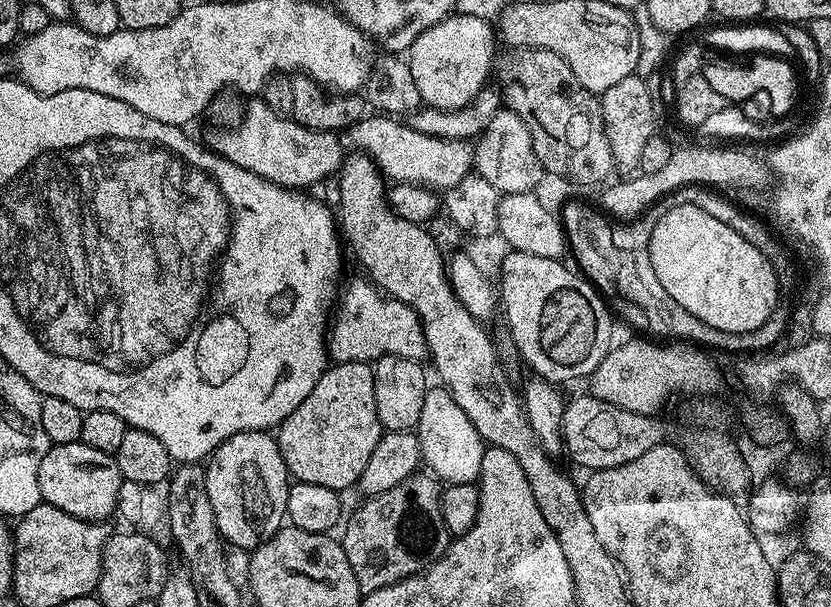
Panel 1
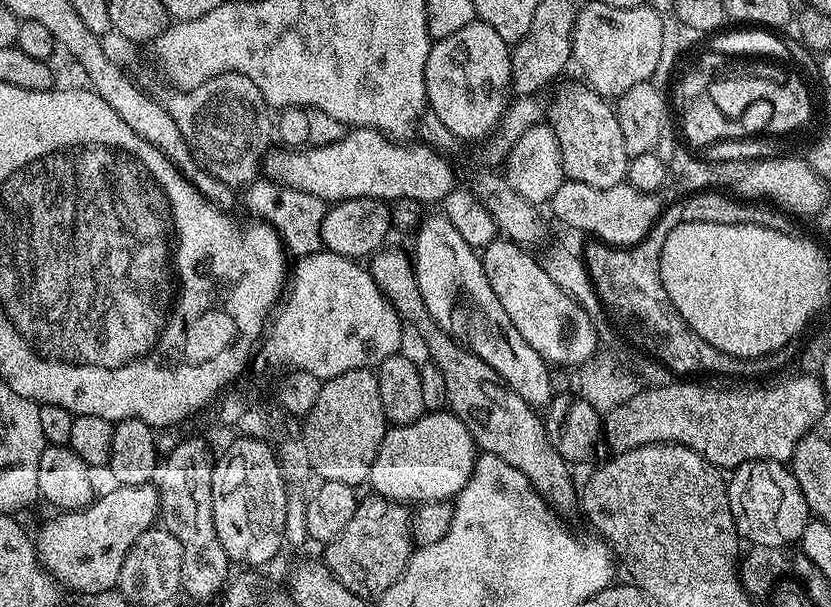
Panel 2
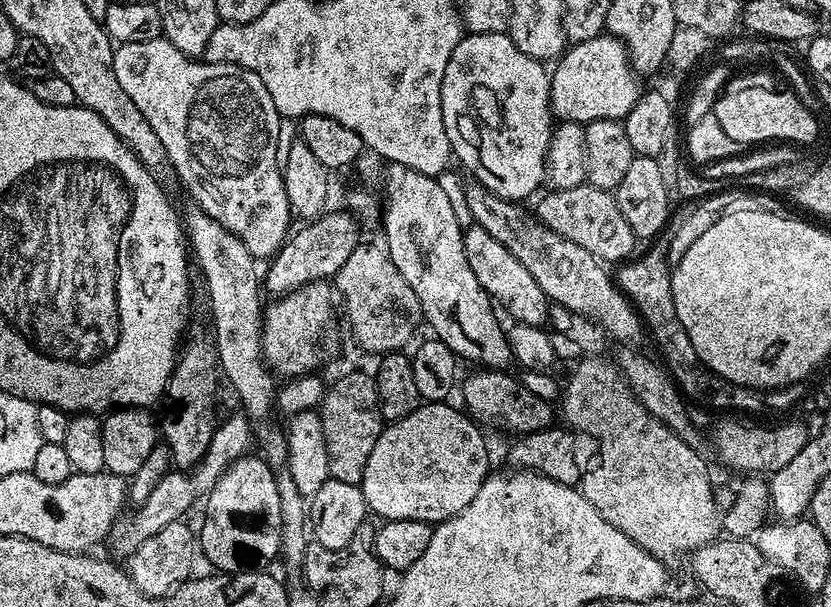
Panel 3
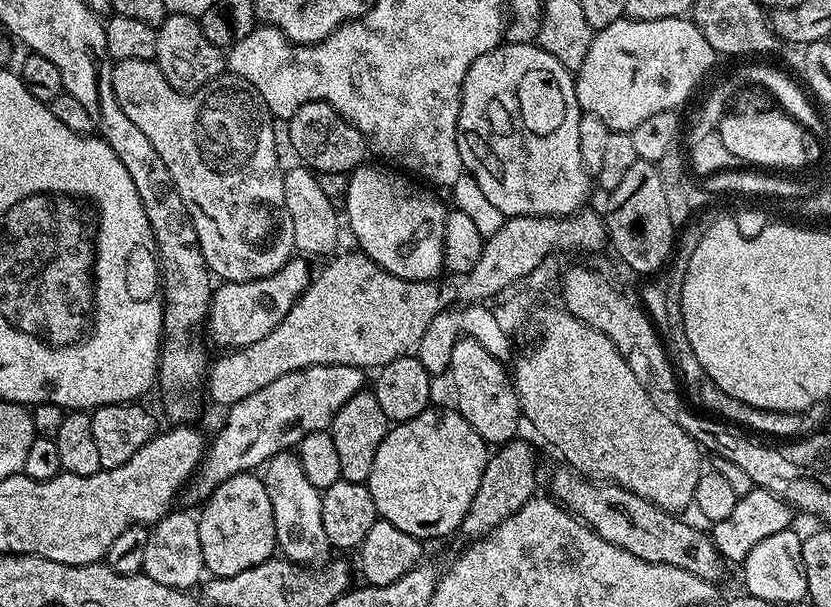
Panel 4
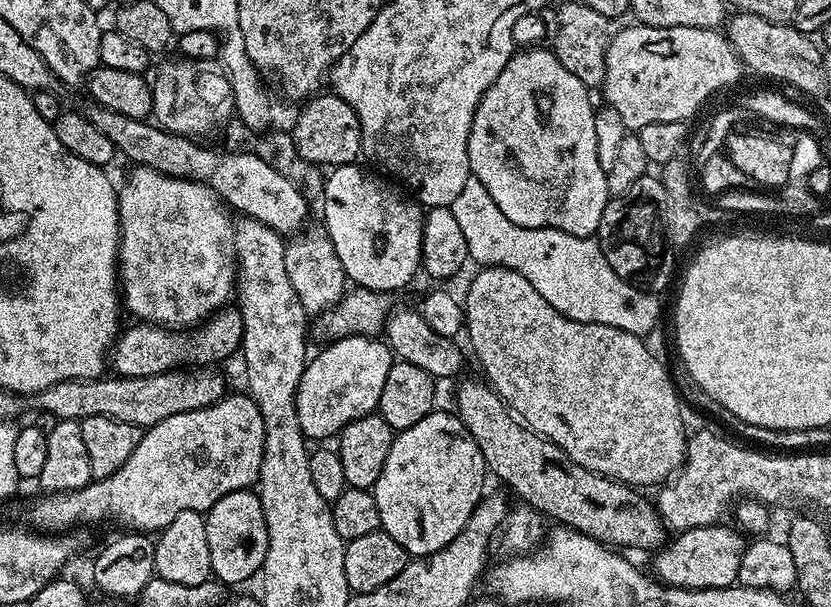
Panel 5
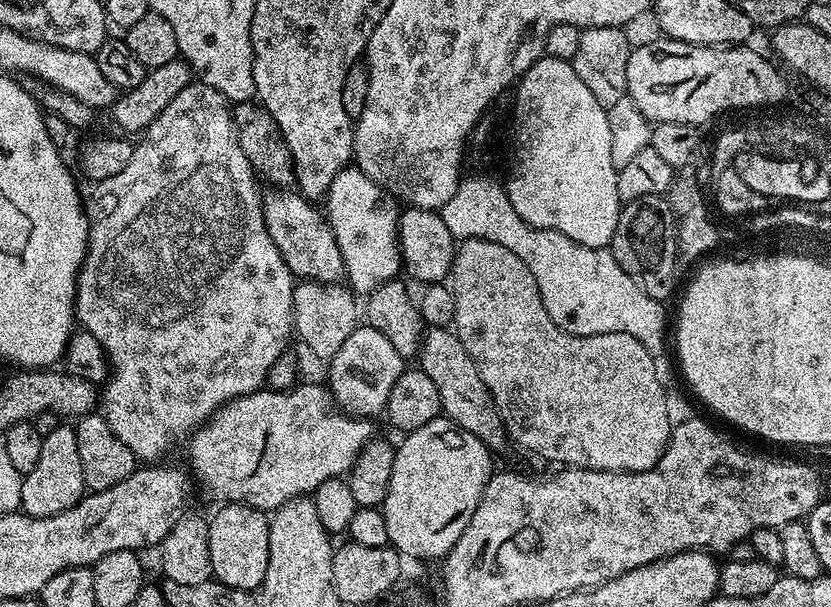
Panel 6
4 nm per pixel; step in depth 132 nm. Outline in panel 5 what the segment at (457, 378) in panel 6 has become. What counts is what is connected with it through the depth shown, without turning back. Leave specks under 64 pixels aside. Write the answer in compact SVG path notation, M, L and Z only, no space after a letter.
M464 380L457 386L454 412L460 417L466 430L470 430L474 442L478 442L478 450L482 450L482 458L491 475L493 472L502 483L509 484L527 507L535 509L547 519L556 520L554 522L563 527L586 533L606 546L615 546L620 550L641 548L644 552L650 551L649 553L664 547L666 525L649 497L647 500L646 497L639 496L635 487L599 476L597 472L586 470L586 466L578 466L578 462L574 462L561 448L554 446L554 442L550 442L545 436L539 436L521 423L500 395L492 390L492 385L480 380Z

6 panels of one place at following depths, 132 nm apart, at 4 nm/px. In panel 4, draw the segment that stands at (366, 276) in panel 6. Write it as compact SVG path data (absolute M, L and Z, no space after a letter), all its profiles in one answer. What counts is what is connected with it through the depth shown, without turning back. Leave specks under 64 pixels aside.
M371 162L360 164L348 176L347 194L344 199L348 220L346 214L345 217L347 225L349 222L358 242L357 247L372 261L378 262L383 269L389 270L395 277L412 281L435 279L444 268L447 207L444 208L443 204L428 192L430 190L427 187L416 183L405 173L384 164L376 164L371 164Z

